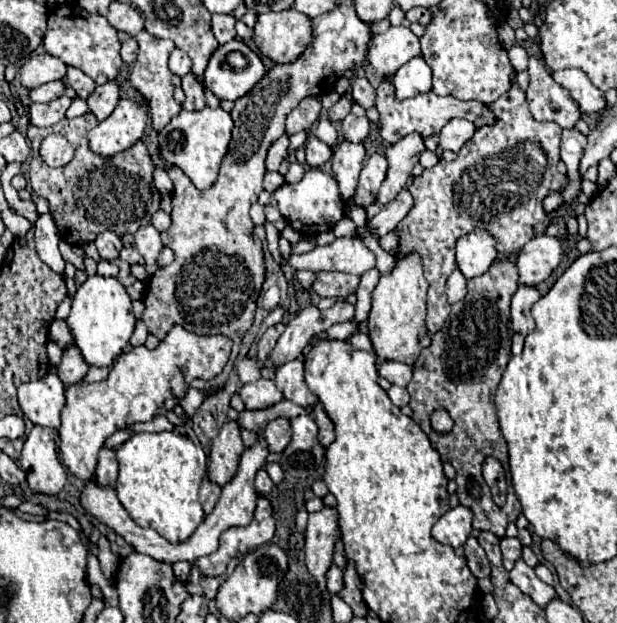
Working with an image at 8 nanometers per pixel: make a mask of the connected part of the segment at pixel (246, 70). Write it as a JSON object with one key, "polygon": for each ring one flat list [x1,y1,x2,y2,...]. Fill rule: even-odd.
{"polygon":[[239,38,219,46,205,70,205,86,219,100,237,100,265,76,261,58]]}

